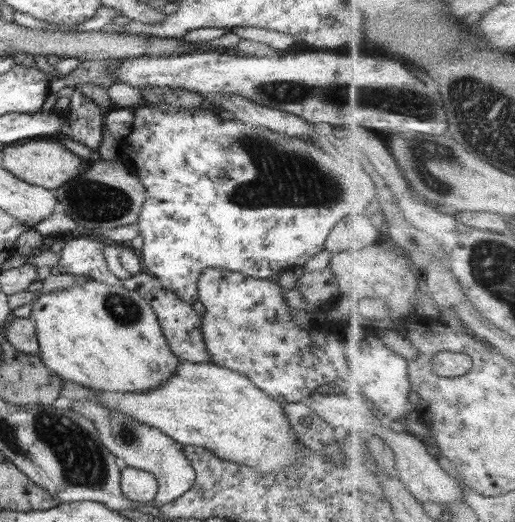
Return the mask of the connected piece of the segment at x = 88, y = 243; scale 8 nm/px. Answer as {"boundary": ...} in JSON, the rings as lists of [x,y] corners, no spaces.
{"boundary":[[[83,235],[74,239],[65,241],[65,245],[59,253],[59,270],[62,273],[78,274],[89,276],[98,282],[111,285],[123,285],[123,282],[116,277],[106,265],[104,257],[104,242],[98,240],[98,237],[92,235]]]}

